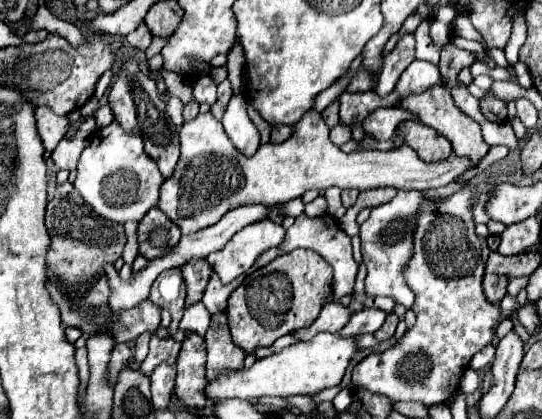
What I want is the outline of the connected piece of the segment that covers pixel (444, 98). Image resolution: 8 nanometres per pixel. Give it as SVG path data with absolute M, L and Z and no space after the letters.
M433 86L429 90L425 90L423 94L407 96L401 102L401 106L415 112L423 124L427 124L427 126L435 128L439 134L447 136L453 144L453 152L457 156L469 156L469 160L473 160L473 166L477 166L481 162L481 158L489 152L489 144L485 144L485 140L481 138L481 126L455 106L447 86Z

